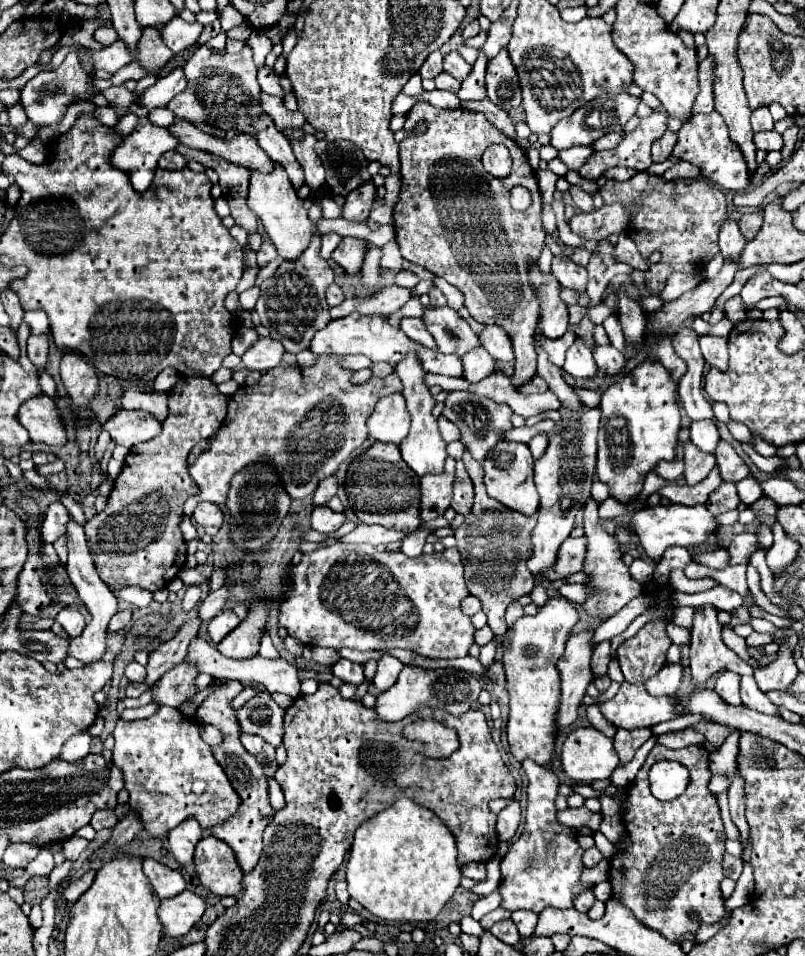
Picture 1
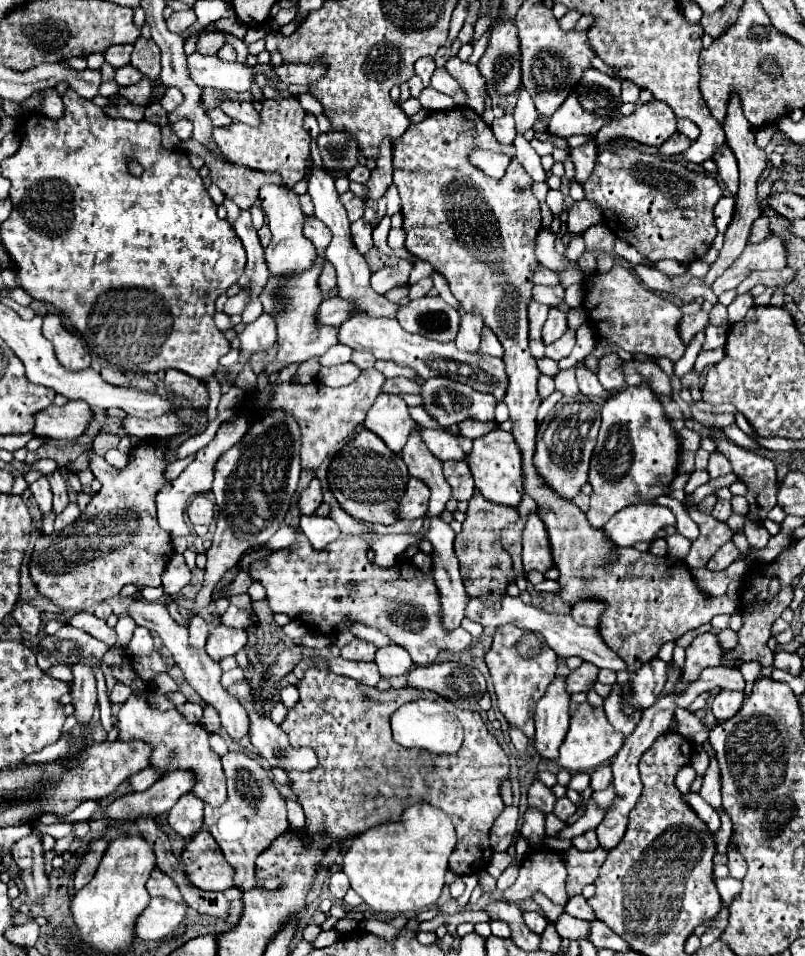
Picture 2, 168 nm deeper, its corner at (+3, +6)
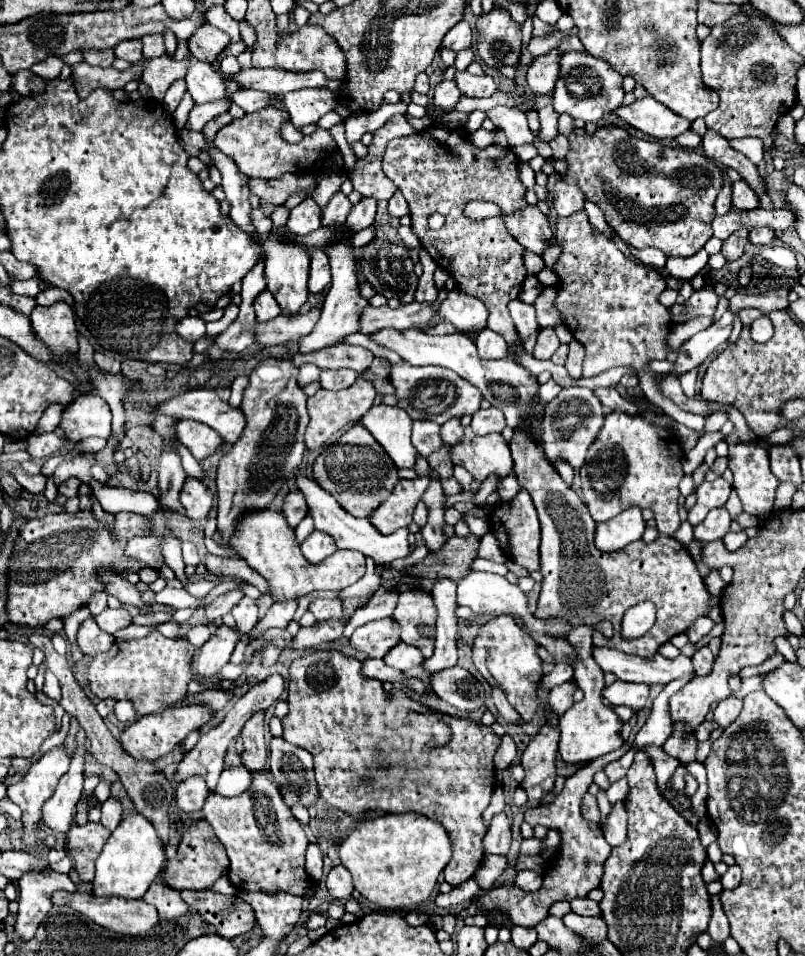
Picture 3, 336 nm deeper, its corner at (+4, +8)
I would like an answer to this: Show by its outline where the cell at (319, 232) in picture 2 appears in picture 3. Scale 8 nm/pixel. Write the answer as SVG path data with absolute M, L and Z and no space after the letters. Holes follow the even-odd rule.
M304 199L298 207L290 211L286 227L292 231L292 235L302 237L318 231L322 227L320 221L322 221L322 209L312 199Z

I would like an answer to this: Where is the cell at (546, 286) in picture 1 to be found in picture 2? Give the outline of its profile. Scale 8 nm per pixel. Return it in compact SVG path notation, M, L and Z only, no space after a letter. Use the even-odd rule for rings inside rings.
M557 307L549 309L549 317L543 325L543 343L549 345L553 341L557 341L567 329L567 315L563 311L559 311Z

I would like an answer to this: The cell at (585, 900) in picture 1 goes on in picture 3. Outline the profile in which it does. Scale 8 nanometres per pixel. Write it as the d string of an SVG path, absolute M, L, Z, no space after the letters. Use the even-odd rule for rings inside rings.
M574 899L574 901L570 901L570 905L572 905L572 911L578 915L600 915L600 907L596 901Z

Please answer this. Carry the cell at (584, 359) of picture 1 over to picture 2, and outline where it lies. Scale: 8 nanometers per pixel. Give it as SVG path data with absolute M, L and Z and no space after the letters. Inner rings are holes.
M577 369L577 383L579 383L579 389L583 395L589 395L589 397L599 397L599 399L609 399L613 393L603 389L597 375L595 373L587 373L587 369Z

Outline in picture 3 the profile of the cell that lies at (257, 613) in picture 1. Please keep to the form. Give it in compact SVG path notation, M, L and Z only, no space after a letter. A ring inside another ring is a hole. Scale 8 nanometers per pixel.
M220 625L214 635L200 647L200 653L194 659L194 669L202 677L216 675L230 661L230 655L238 641L240 633L236 629Z

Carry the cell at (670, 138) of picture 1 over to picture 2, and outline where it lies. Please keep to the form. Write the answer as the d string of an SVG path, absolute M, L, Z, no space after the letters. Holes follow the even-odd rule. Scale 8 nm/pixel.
M675 133L675 137L669 137L669 139L665 141L665 145L663 145L663 147L659 147L659 155L661 155L661 157L679 155L679 153L683 153L689 145L691 145L691 141L689 141L685 135Z

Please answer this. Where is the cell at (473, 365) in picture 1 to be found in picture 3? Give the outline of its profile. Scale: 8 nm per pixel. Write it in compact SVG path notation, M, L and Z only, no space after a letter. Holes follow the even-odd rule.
M458 289L450 291L440 307L440 317L470 337L476 337L486 327L488 311L484 303L476 297L460 293Z

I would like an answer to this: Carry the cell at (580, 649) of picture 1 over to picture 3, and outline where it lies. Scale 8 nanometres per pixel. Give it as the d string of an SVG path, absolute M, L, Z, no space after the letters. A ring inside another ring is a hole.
M544 723L538 735L532 737L526 751L522 753L522 767L526 777L522 787L528 791L528 801L540 801L546 791L554 787L556 781L556 753L558 753L558 735L560 727Z

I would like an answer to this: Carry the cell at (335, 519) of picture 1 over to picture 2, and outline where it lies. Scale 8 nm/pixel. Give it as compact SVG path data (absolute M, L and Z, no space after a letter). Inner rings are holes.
M317 515L301 517L299 525L301 525L303 533L307 535L307 539L309 539L309 543L311 543L311 547L315 551L325 549L331 541L335 541L335 539L341 537L339 527L329 517L317 517Z

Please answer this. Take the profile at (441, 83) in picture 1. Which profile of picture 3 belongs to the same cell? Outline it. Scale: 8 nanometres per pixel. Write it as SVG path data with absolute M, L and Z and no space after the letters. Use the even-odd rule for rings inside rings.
M444 79L444 81L440 81L440 83L436 85L436 89L434 89L434 103L436 103L438 107L442 107L444 111L450 111L450 109L456 105L458 97L460 97L460 91L458 91L458 87L456 87L454 81Z

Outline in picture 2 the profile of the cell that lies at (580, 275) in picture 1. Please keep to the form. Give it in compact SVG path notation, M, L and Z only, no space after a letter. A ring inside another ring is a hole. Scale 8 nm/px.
M541 227L539 233L537 233L537 249L535 249L535 253L537 253L537 261L543 267L547 267L551 271L561 271L561 269L567 267L569 261L567 261L565 255L559 255L555 251L555 239L557 239L557 235L551 229Z

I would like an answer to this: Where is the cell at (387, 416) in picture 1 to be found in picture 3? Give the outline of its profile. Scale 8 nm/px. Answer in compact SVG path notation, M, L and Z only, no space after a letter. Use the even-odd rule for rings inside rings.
M380 403L368 409L368 413L360 419L360 425L364 425L374 435L374 439L386 449L396 467L414 465L418 451L410 441L412 419L406 411Z

